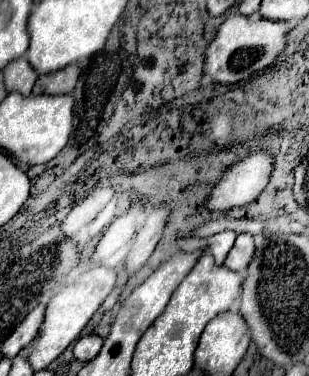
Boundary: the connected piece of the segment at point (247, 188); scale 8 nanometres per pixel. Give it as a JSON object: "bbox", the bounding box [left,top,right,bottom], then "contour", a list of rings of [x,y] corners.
{"bbox":[206,152,272,210],"contour":[[[256,152],[232,168],[228,168],[214,186],[206,206],[210,210],[230,210],[234,206],[244,206],[262,192],[268,184],[272,170],[272,156],[268,152]]]}

